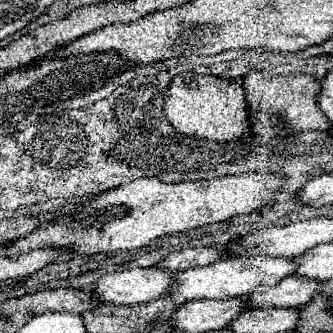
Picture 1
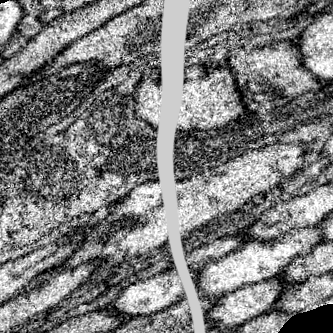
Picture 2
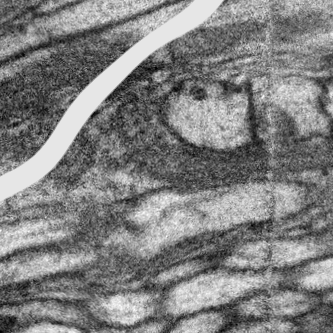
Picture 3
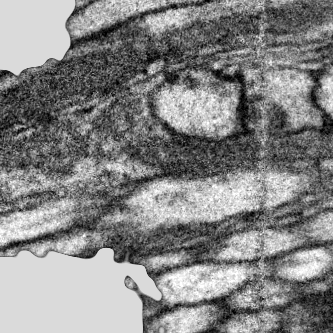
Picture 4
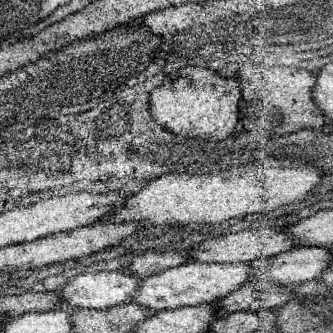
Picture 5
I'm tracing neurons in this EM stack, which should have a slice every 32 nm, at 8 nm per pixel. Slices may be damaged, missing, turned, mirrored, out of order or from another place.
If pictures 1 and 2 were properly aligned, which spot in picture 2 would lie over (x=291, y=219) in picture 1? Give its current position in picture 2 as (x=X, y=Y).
(x=313, y=185)

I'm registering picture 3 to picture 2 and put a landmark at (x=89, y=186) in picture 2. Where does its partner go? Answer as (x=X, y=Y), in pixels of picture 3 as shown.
(x=97, y=176)

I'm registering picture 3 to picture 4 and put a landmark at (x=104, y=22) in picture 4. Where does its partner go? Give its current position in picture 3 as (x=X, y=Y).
(x=97, y=22)

